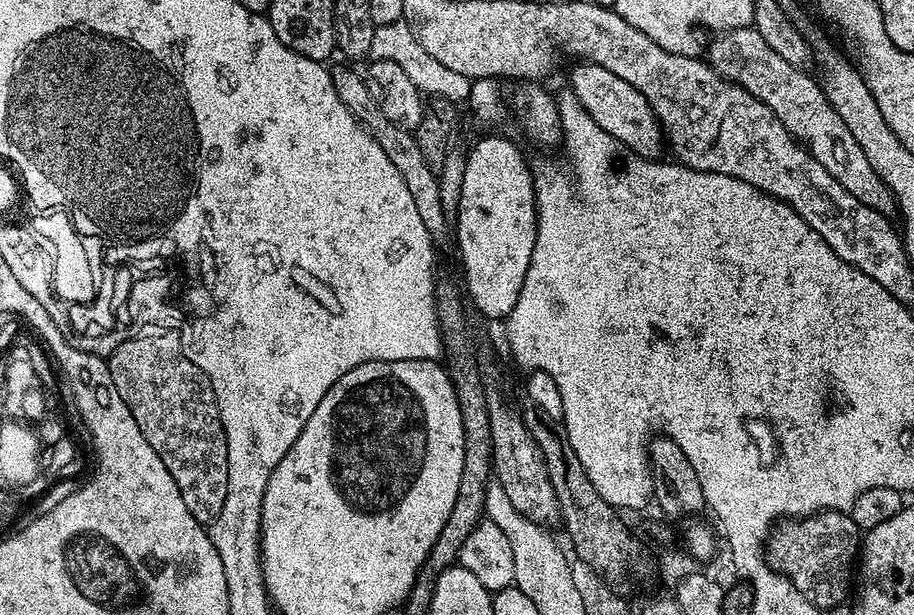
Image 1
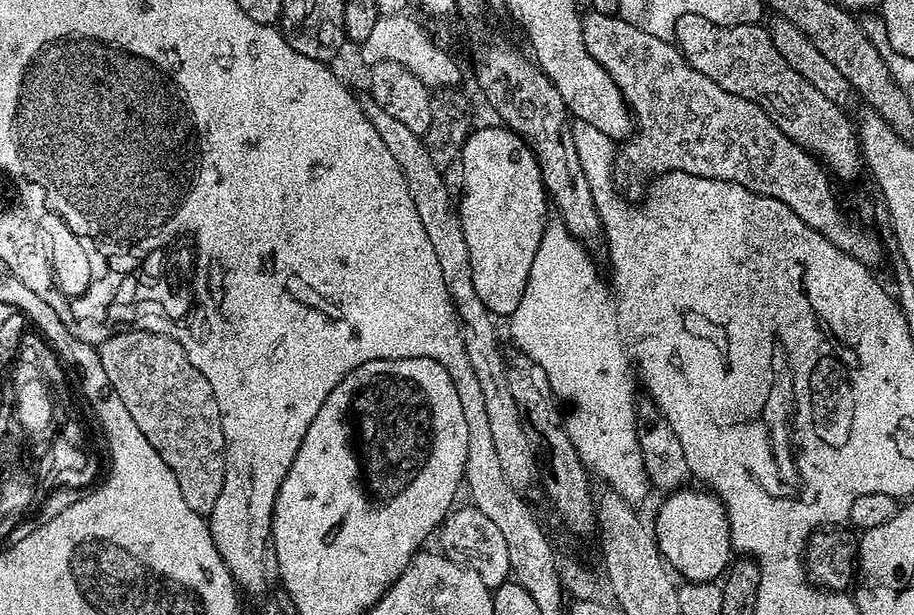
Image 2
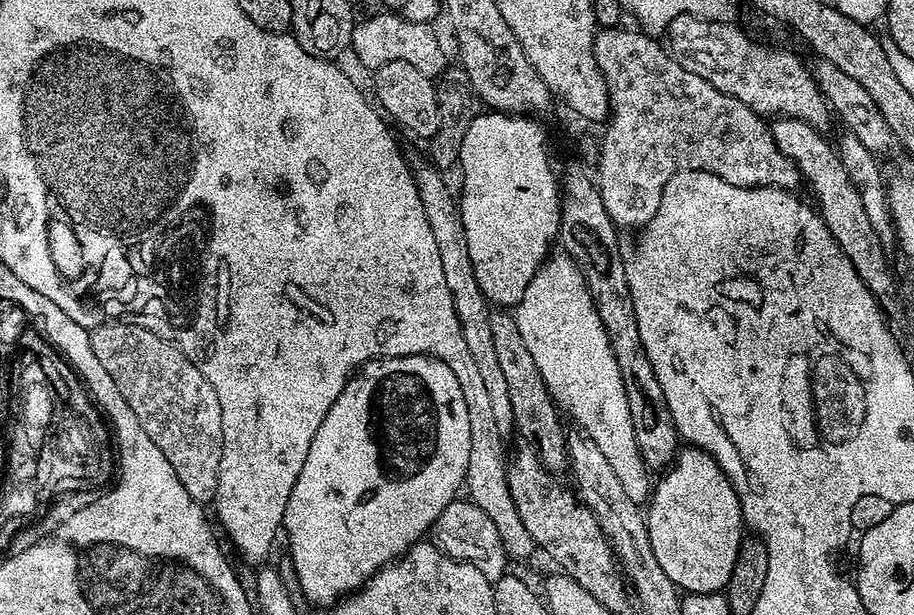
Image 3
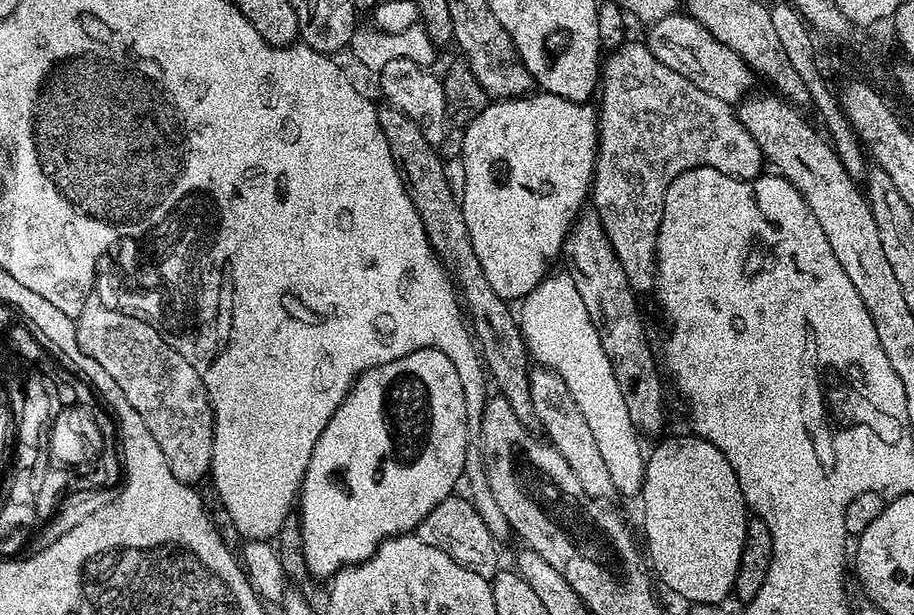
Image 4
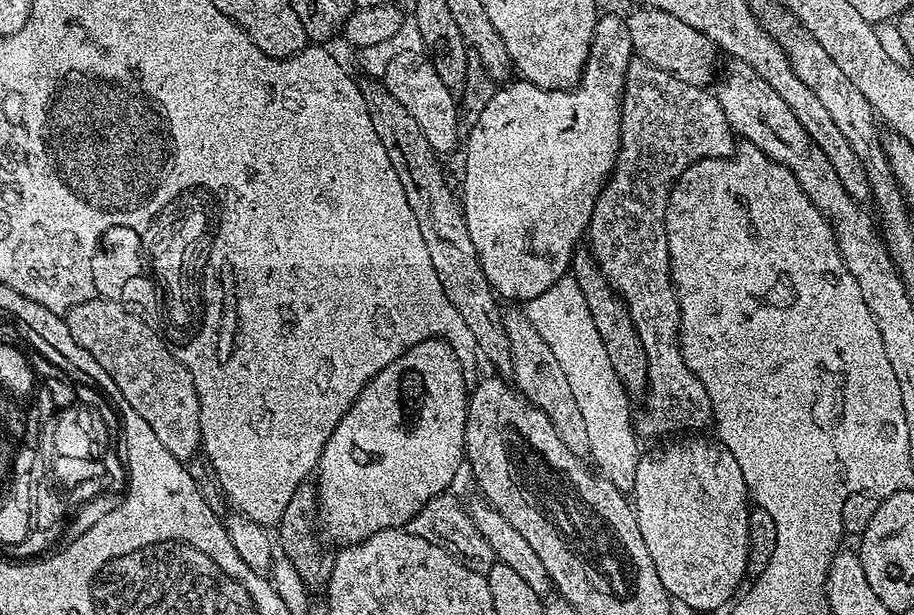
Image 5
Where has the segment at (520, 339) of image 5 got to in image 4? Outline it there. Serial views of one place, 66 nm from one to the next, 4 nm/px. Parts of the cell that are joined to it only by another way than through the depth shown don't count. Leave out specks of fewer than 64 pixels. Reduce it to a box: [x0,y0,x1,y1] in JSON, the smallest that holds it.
[530,366,617,501]

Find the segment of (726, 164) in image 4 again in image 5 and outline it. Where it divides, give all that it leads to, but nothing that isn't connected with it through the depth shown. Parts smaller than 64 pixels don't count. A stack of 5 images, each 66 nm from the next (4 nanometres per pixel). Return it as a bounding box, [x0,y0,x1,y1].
[586,59,738,438]

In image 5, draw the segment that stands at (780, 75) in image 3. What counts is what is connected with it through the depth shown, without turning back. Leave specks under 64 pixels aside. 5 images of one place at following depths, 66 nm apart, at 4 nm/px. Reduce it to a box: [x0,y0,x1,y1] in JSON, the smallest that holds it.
[626,6,717,88]

